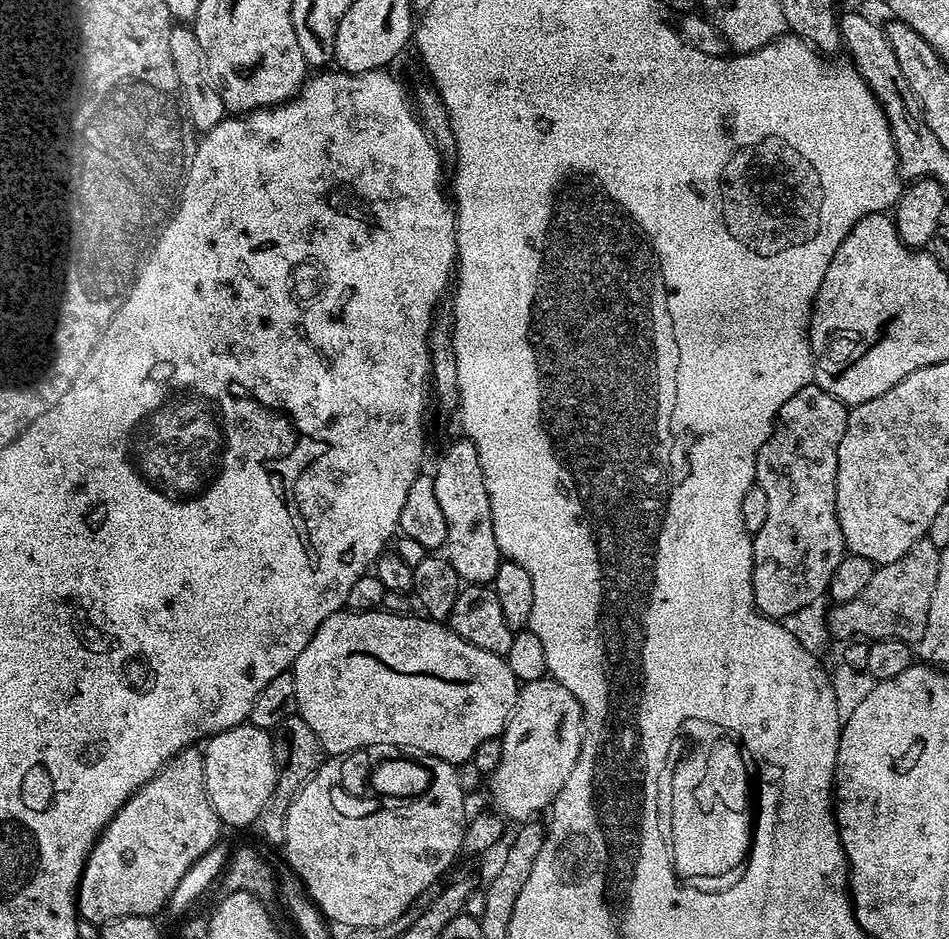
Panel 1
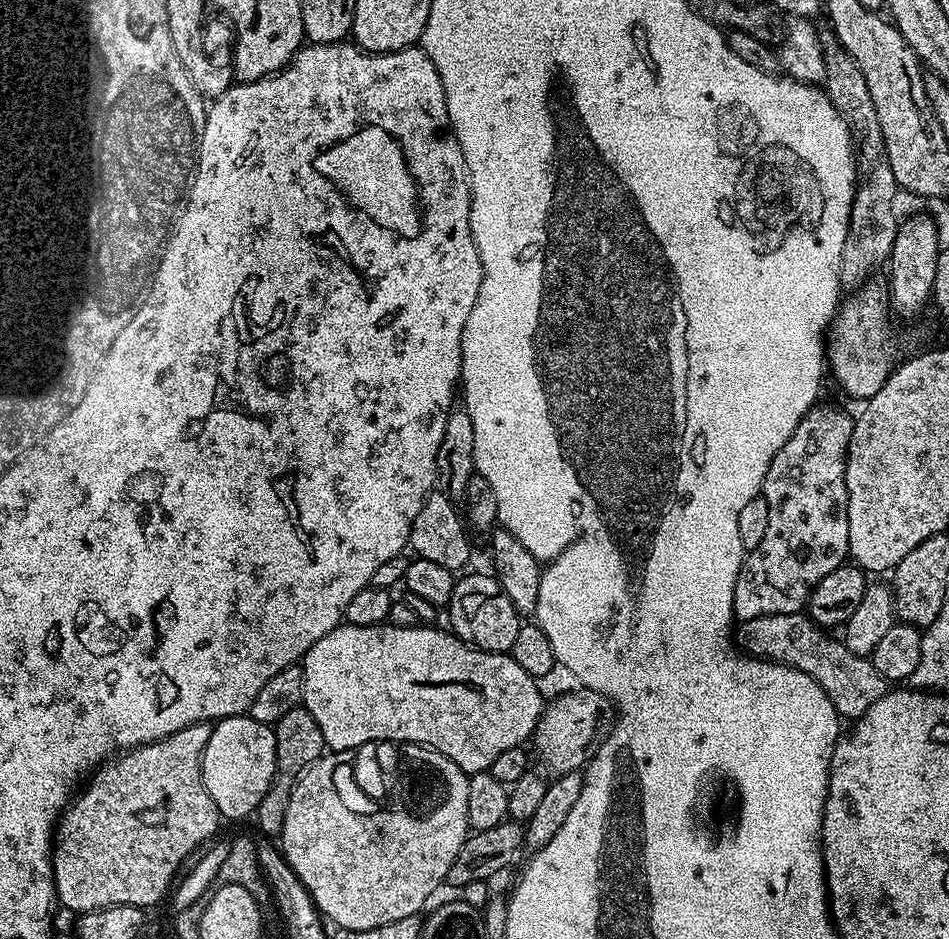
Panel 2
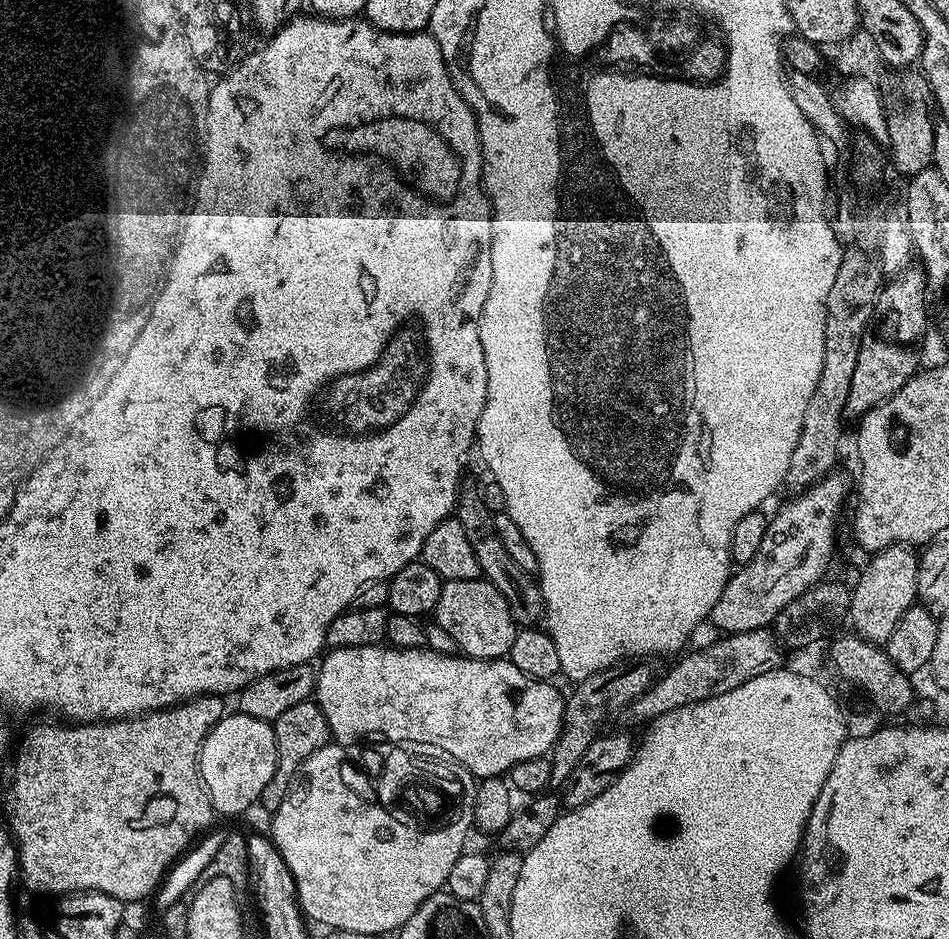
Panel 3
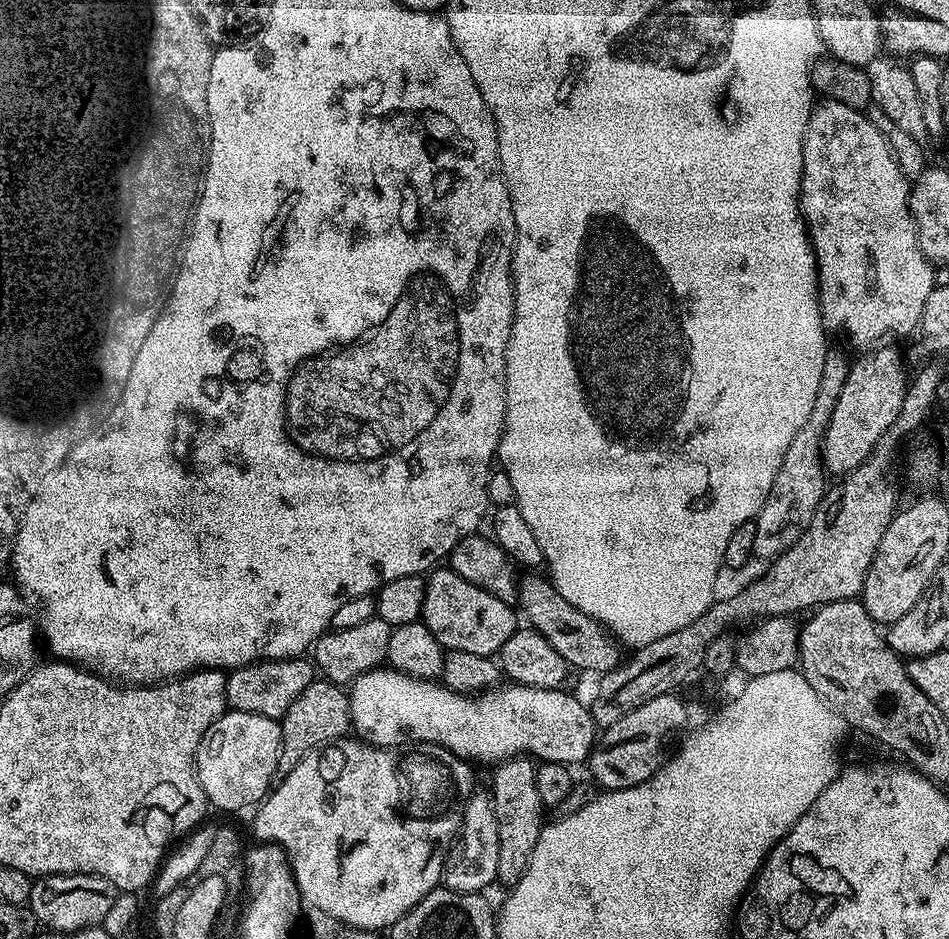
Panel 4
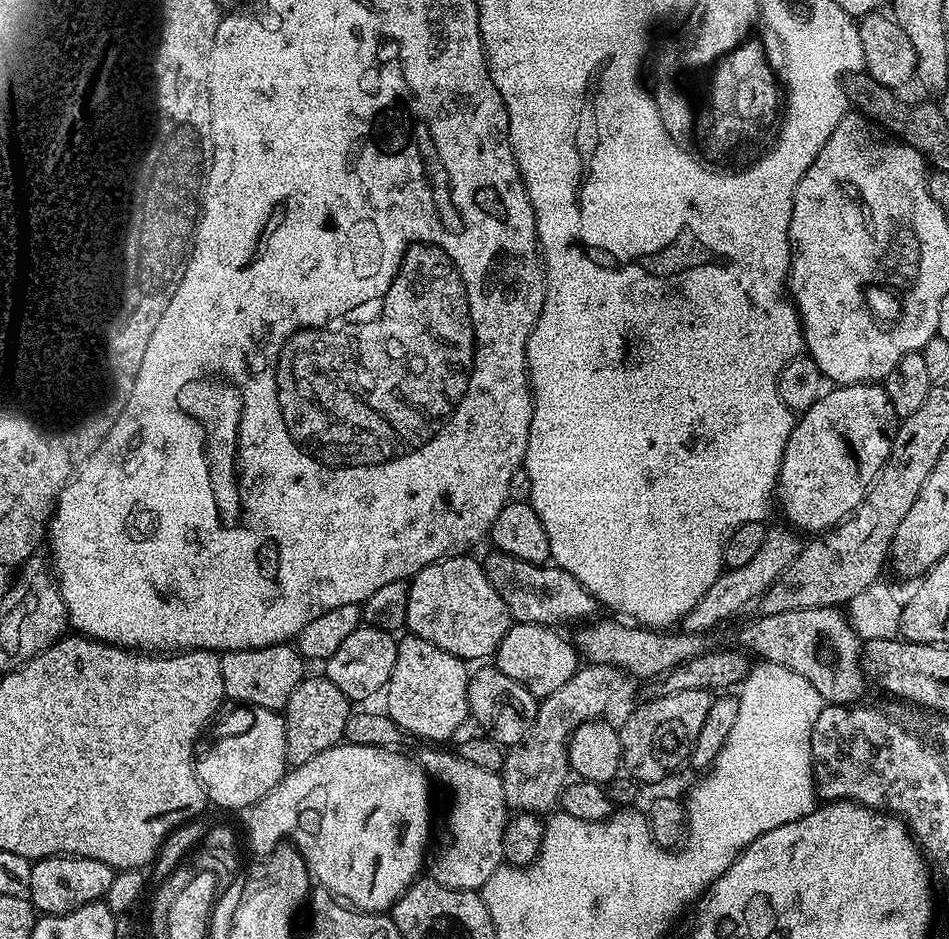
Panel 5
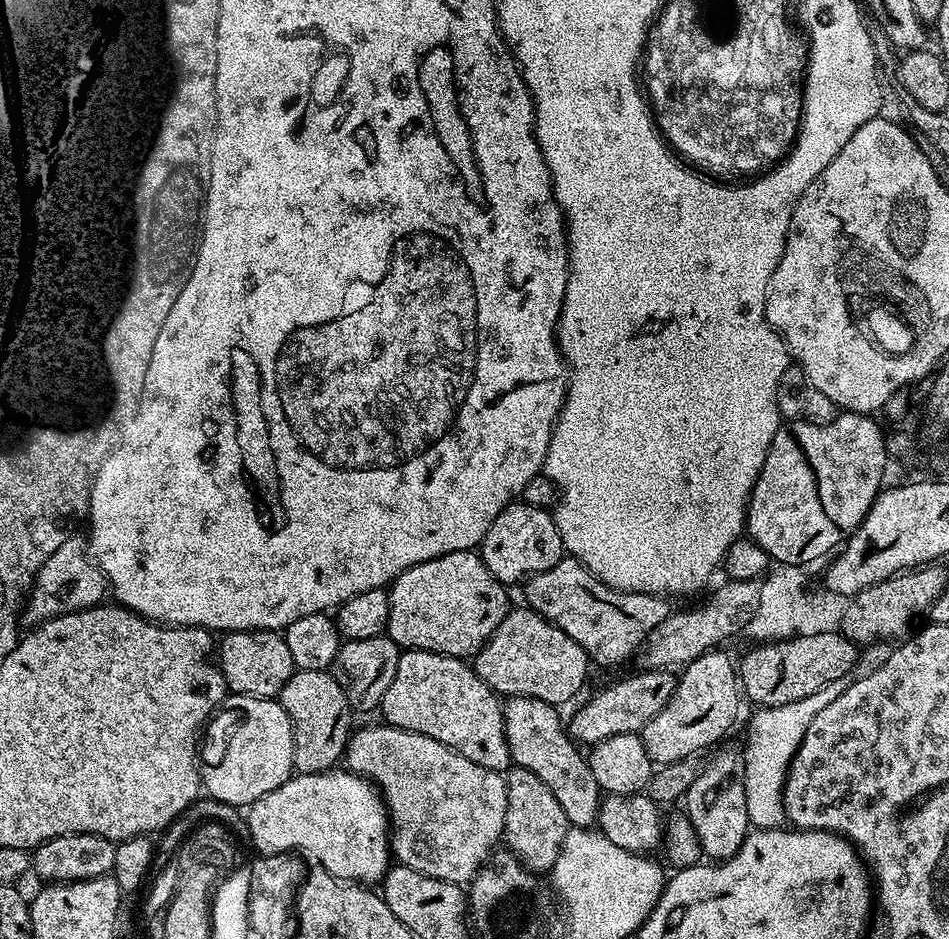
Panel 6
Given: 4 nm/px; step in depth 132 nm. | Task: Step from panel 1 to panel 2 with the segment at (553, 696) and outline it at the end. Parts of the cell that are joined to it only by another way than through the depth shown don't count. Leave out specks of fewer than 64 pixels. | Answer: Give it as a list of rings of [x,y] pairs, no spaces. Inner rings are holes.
[[[577,687],[577,692],[564,692],[547,701],[540,715],[540,724],[534,733],[534,745],[540,760],[556,776],[567,772],[580,772],[596,755],[597,748],[604,743],[614,723],[614,705],[601,692]]]

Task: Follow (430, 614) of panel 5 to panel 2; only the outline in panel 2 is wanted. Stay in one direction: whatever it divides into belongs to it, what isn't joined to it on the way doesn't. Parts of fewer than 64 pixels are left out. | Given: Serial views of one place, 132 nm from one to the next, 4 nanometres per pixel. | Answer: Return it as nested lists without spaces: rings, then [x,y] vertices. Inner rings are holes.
[[[487,571],[471,572],[464,574],[469,576],[461,575],[457,579],[454,594],[450,594],[450,602],[446,605],[448,620],[452,623],[451,631],[459,640],[465,640],[474,648],[481,648],[483,652],[511,653],[514,638],[518,638],[522,617],[514,610],[514,602],[506,598],[495,575]]]

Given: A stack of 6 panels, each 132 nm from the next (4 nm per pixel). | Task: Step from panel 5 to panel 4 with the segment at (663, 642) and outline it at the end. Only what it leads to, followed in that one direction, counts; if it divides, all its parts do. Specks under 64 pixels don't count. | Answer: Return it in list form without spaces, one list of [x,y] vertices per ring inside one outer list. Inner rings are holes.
[[[551,579],[544,580],[524,580],[518,584],[518,608],[529,625],[535,628],[558,654],[573,669],[585,668],[588,672],[603,674],[614,670],[622,662],[622,645],[603,624],[600,624],[590,614],[582,614],[578,606],[570,606],[562,594],[553,586]]]

